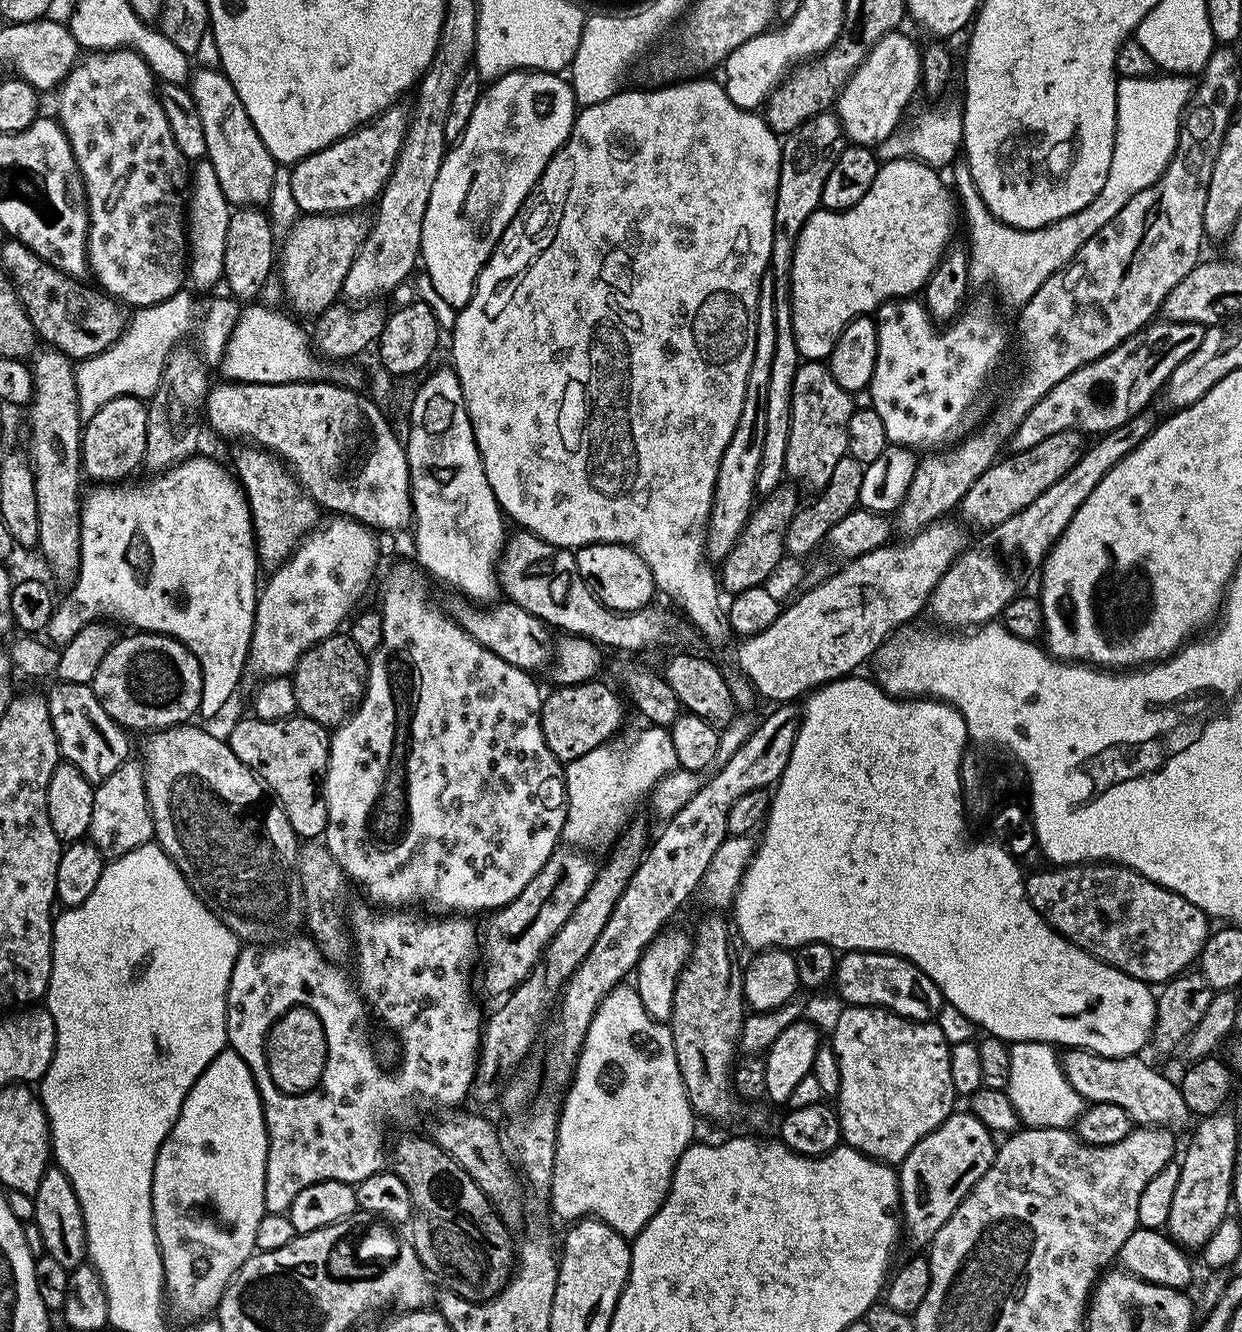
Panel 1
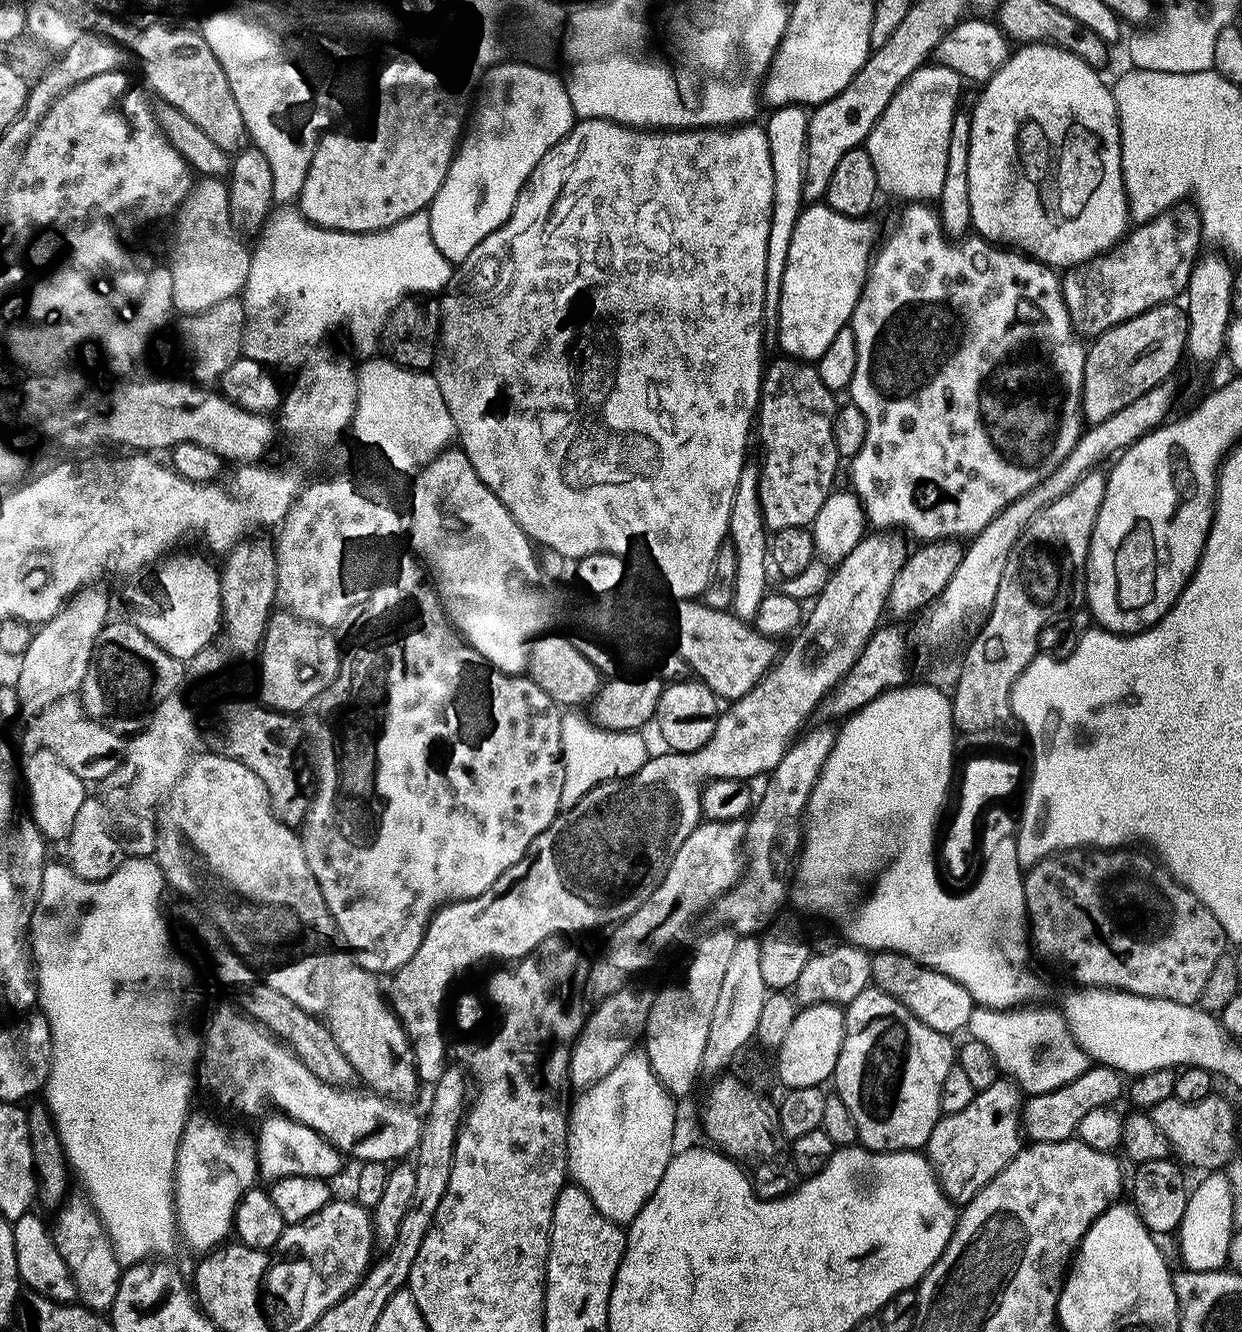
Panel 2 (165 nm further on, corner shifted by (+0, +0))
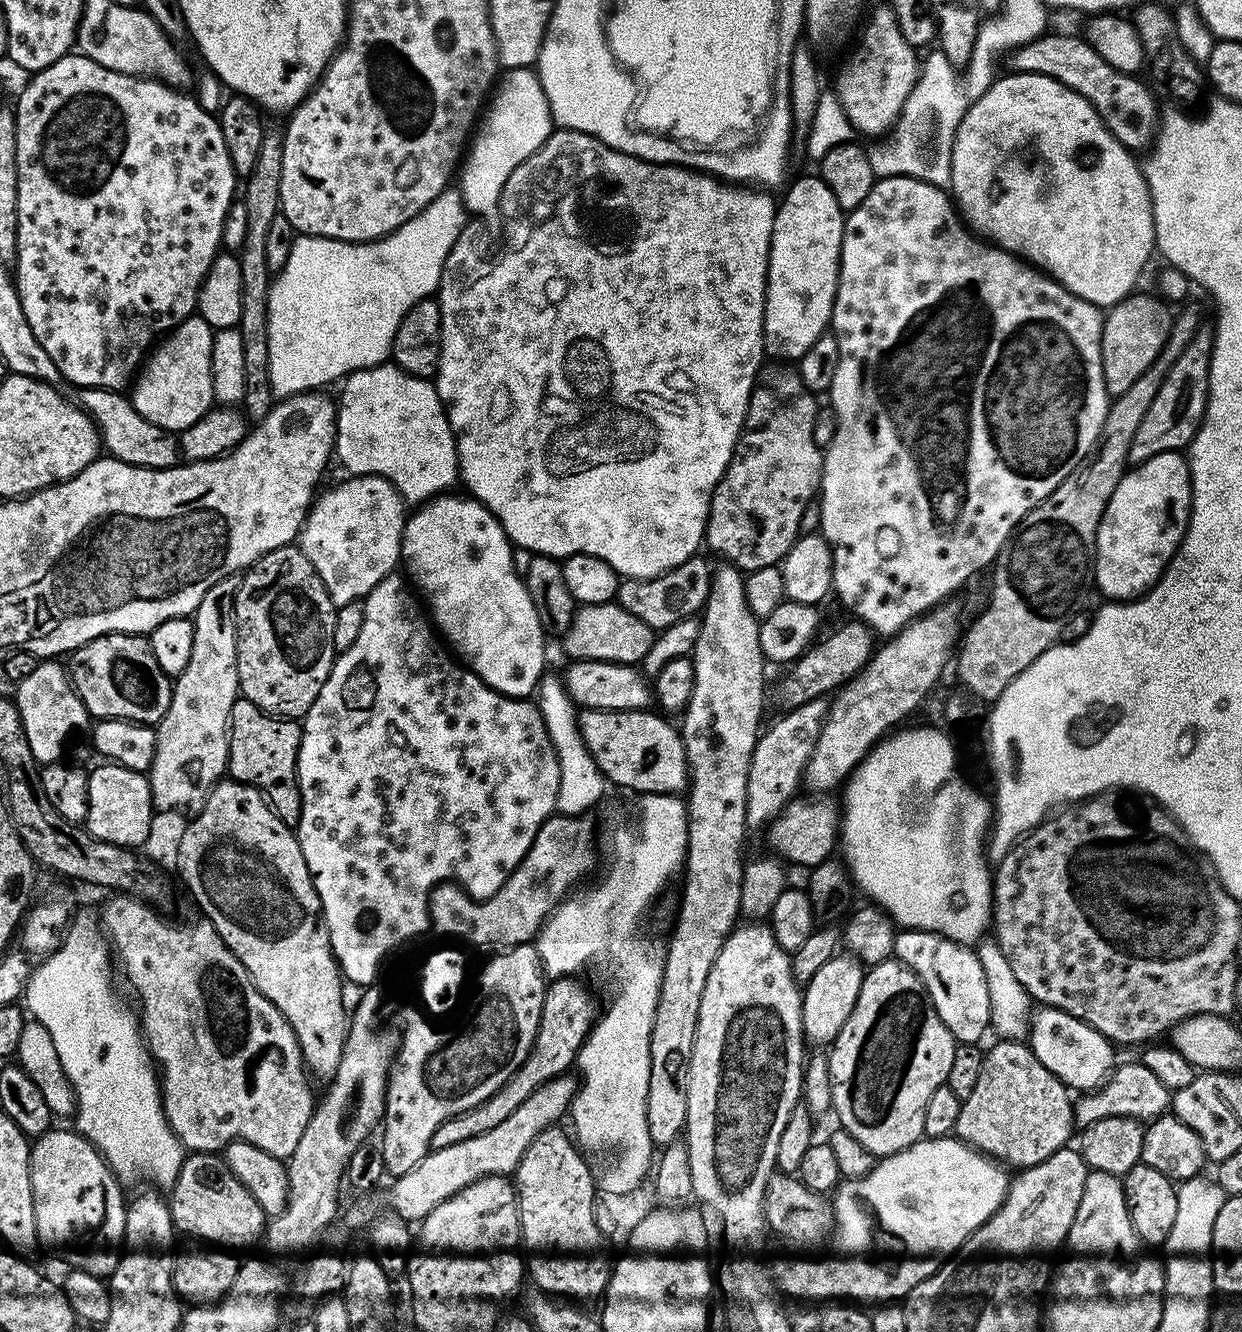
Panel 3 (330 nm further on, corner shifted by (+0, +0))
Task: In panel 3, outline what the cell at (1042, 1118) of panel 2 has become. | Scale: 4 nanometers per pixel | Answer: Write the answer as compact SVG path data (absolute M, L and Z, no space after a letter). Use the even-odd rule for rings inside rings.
M1117 1063L1105 1083L1075 1101L1074 1120L1080 1126L1093 1124L1107 1116L1130 1116L1141 1122L1151 1122L1169 1111L1172 1093L1173 1089L1162 1086L1162 1081L1146 1070L1144 1064Z

